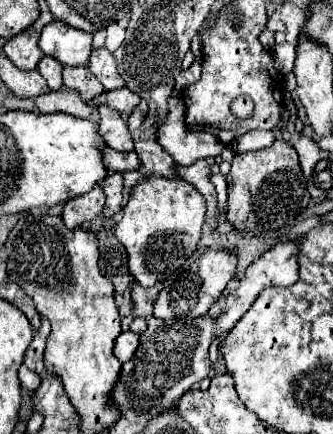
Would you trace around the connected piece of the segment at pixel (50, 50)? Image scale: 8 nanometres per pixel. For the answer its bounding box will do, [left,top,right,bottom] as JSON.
[39,21,91,67]

